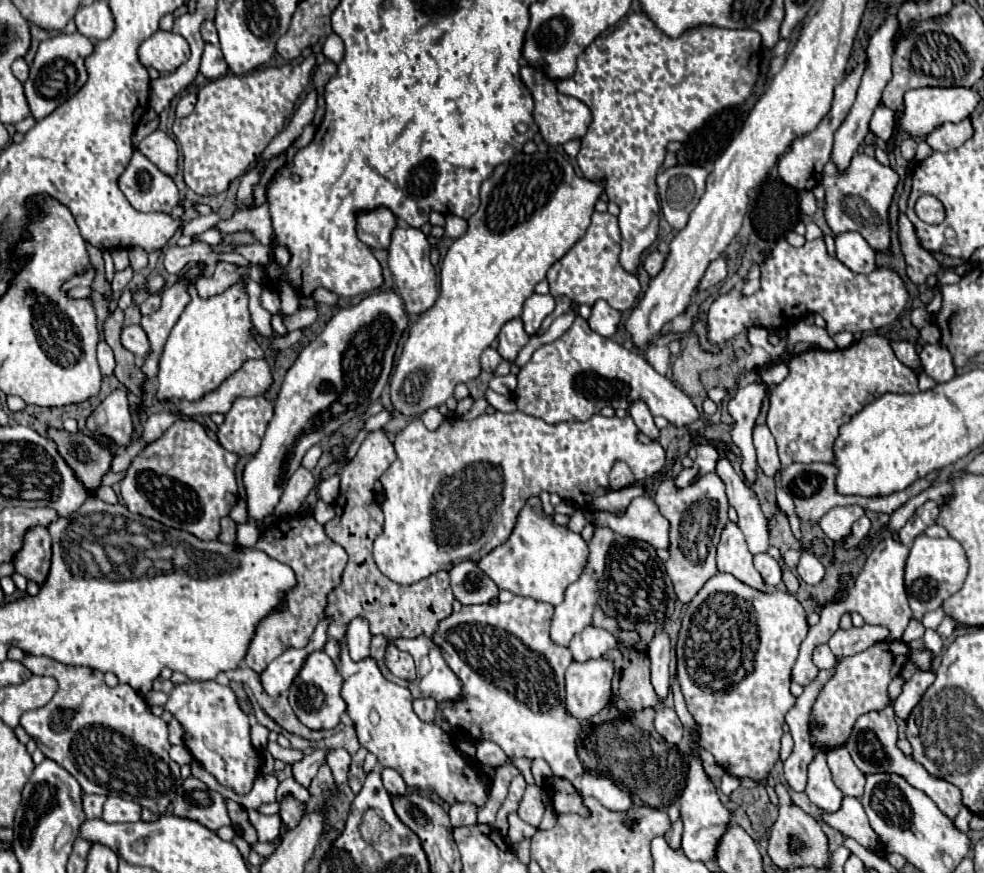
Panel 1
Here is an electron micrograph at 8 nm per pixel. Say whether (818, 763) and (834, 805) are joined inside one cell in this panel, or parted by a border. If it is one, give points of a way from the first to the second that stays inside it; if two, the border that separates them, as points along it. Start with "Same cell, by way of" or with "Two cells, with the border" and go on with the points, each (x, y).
Same cell, by way of (822, 784)

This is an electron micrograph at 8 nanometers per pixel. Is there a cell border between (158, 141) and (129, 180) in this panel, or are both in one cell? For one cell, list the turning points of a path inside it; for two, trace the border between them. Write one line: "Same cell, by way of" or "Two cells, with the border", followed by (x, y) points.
Two cells, with the border (138, 148), (160, 171), (162, 171), (162, 173), (165, 173), (166, 175), (169, 175), (171, 178), (173, 178)

